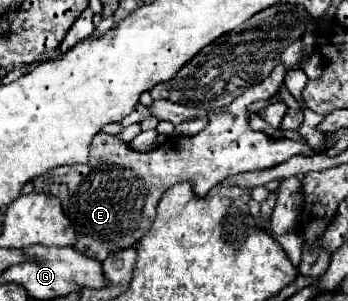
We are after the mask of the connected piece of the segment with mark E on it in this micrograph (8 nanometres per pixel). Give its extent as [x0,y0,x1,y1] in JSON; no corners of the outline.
[33,64,327,262]

